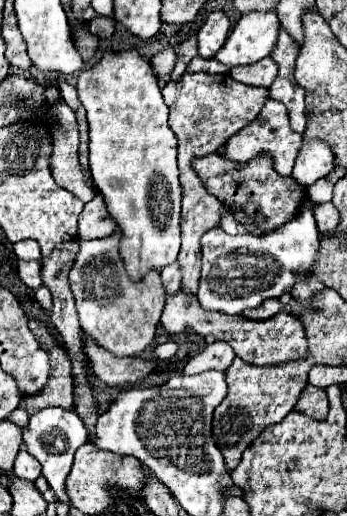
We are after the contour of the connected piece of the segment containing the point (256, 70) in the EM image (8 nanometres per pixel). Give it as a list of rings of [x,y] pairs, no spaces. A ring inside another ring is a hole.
[[[263,58],[257,64],[251,64],[251,66],[231,68],[231,76],[237,82],[249,84],[249,86],[265,86],[265,88],[269,88],[271,82],[277,76],[277,64],[271,62],[269,58]]]

